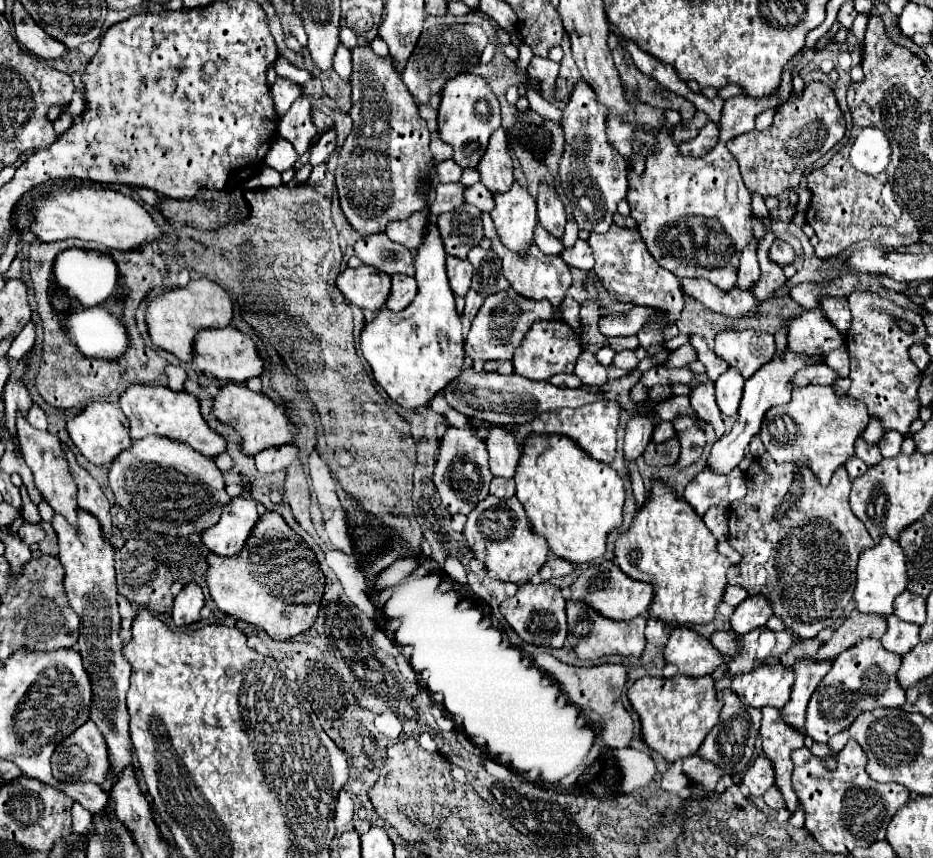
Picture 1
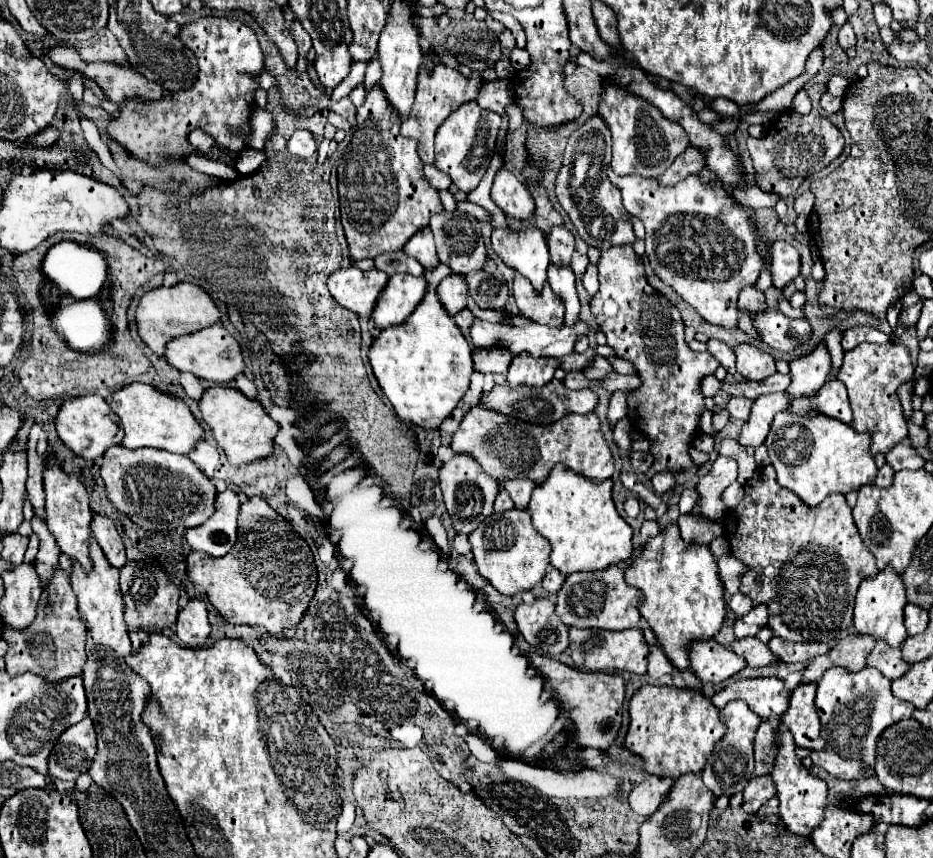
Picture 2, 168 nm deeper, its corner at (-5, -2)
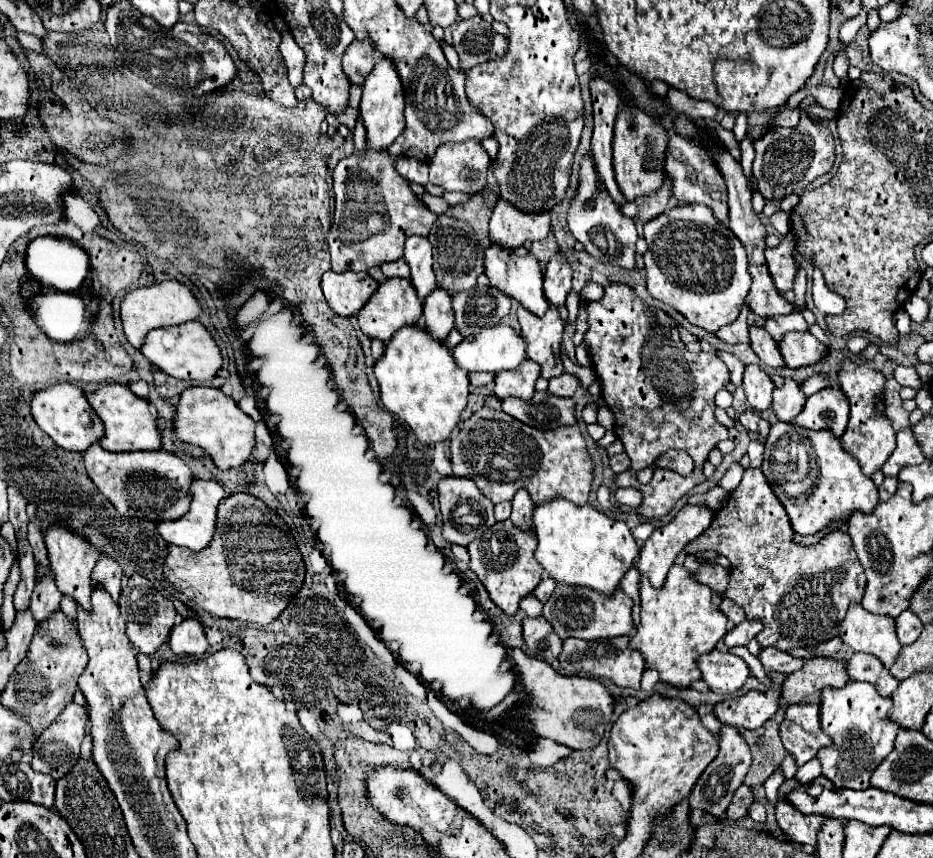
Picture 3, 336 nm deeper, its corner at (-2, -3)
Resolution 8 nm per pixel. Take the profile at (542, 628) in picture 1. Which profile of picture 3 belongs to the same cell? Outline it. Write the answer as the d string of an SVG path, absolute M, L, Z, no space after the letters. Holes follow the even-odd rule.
M525 618L523 620L523 638L531 656L541 660L555 660L561 652L561 638L553 632L547 618Z

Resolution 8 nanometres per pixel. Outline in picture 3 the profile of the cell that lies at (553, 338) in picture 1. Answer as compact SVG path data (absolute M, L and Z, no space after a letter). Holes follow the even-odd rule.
M525 360L515 370L499 372L495 376L493 394L497 394L499 400L503 400L507 396L517 396L521 400L529 400L535 392L535 382L539 378L539 372L541 372L541 368L533 360Z

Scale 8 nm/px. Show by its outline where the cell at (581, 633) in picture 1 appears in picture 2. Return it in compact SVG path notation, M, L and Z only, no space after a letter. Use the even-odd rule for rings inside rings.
M570 629L570 657L580 671L628 671L636 675L646 673L648 643L640 629L600 631L600 629Z

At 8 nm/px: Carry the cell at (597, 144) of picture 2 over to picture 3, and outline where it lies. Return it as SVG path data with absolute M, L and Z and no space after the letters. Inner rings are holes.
M587 154L581 158L581 166L579 166L579 186L575 196L569 202L569 212L567 212L567 226L573 232L575 240L579 240L585 250L595 256L601 262L609 262L621 268L635 268L635 242L637 242L637 230L635 230L635 222L625 216L619 206L611 200L609 192L603 188L599 176L597 176L597 168L595 168L595 160L593 154Z

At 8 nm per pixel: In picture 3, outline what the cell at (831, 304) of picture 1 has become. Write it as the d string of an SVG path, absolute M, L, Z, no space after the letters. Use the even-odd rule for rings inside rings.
M815 374L815 376L811 376L811 378L807 378L803 384L801 384L801 390L805 392L805 396L811 396L813 392L817 392L817 390L821 390L821 388L825 388L825 386L829 386L829 378L827 378L827 374Z

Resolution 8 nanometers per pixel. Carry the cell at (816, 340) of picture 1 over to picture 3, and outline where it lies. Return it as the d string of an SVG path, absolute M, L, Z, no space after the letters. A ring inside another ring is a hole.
M793 378L785 380L785 386L775 388L773 392L773 410L779 420L793 422L793 418L803 410L807 396L801 392L801 384Z

